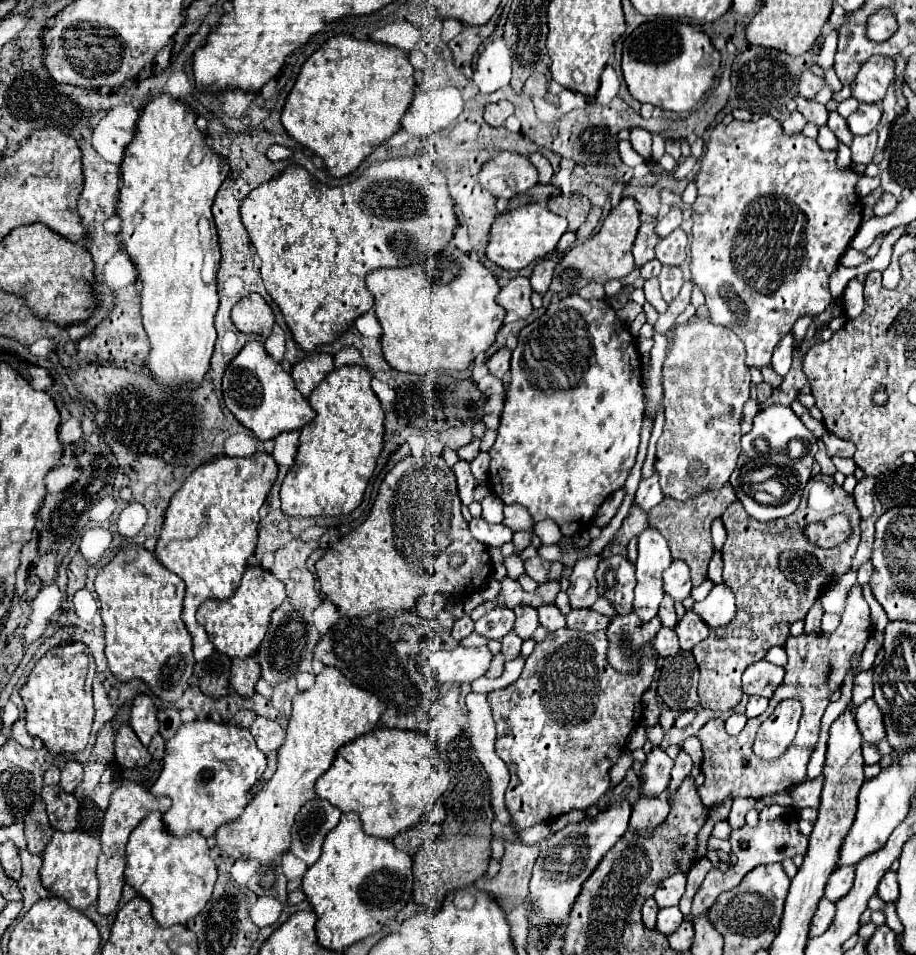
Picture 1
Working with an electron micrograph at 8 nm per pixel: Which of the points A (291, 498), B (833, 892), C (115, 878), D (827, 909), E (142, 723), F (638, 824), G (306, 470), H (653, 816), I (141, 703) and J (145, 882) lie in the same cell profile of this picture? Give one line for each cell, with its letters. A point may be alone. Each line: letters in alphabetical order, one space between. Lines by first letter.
A G
B
C
D
E I
F H
J

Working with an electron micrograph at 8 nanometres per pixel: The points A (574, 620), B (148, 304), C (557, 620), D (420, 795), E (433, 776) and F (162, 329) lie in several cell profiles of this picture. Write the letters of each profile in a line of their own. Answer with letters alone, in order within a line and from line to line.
A
B F
C
D E

